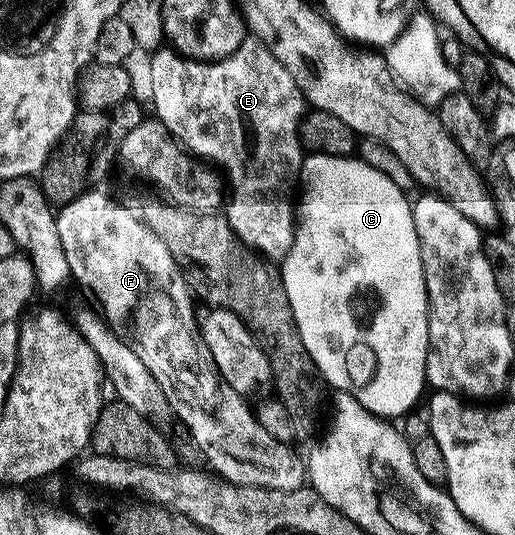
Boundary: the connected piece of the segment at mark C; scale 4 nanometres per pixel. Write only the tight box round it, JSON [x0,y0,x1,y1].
[278,153,428,419]

